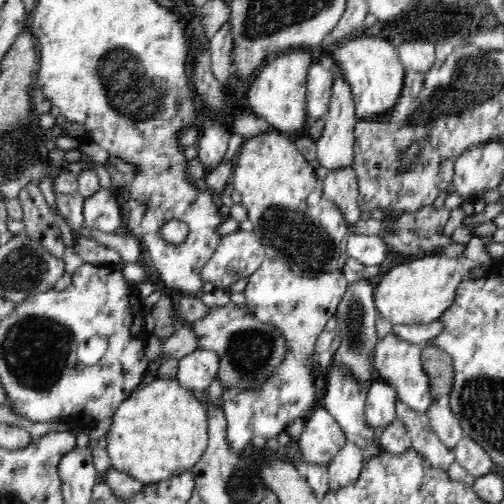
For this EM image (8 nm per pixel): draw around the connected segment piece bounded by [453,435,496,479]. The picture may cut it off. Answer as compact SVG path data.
M467 435L459 440L453 452L455 461L463 466L474 479L484 477L496 470L488 453Z

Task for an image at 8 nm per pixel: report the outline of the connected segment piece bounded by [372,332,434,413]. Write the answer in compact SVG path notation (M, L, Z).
M391 332L383 340L379 340L379 344L372 354L372 365L378 370L381 380L392 385L398 398L404 404L416 411L426 413L428 407L434 401L434 397L430 394L428 375L422 367L421 350L422 346L404 341Z

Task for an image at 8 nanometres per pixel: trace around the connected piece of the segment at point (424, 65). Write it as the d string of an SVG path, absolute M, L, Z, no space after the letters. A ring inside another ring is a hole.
M402 42L397 53L406 72L428 72L436 58L435 45L431 42Z

